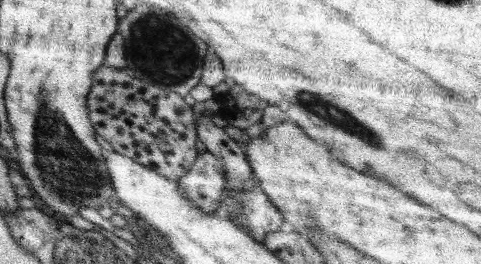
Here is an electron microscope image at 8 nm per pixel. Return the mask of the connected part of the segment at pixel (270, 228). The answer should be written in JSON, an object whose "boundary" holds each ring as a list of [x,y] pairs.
{"boundary":[[[258,185],[244,193],[230,193],[224,189],[222,201],[217,207],[216,215],[220,218],[232,216],[230,212],[234,210],[242,212],[239,220],[250,230],[250,236],[257,243],[264,242],[268,234],[280,231],[285,221]]]}

